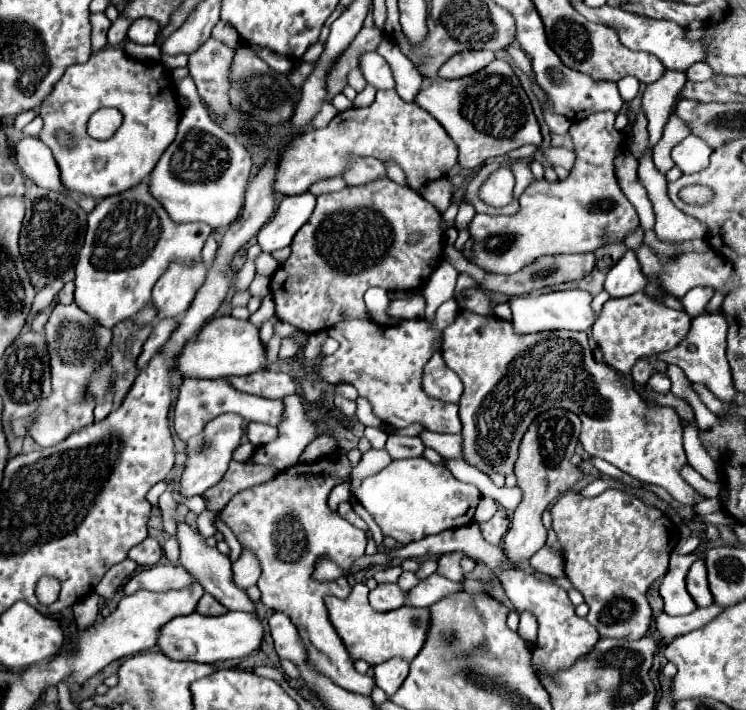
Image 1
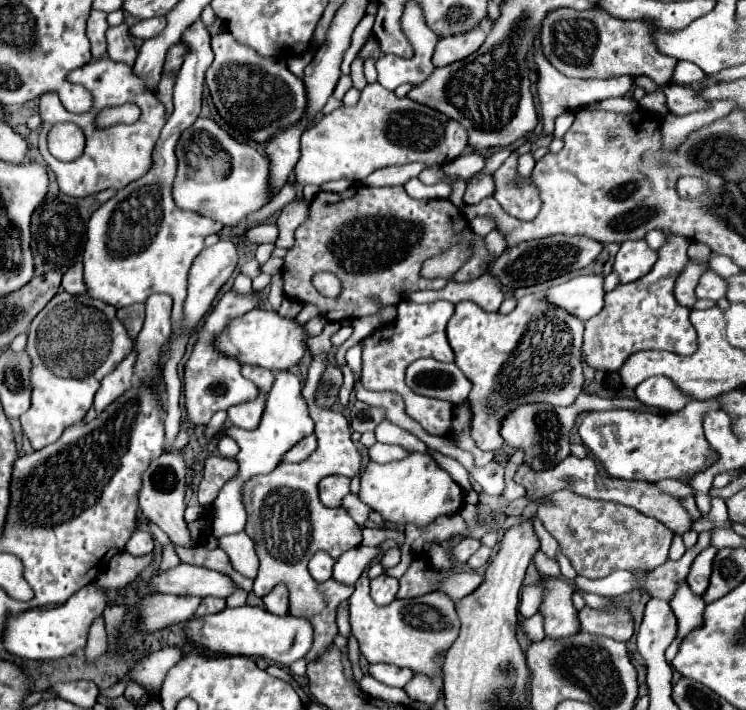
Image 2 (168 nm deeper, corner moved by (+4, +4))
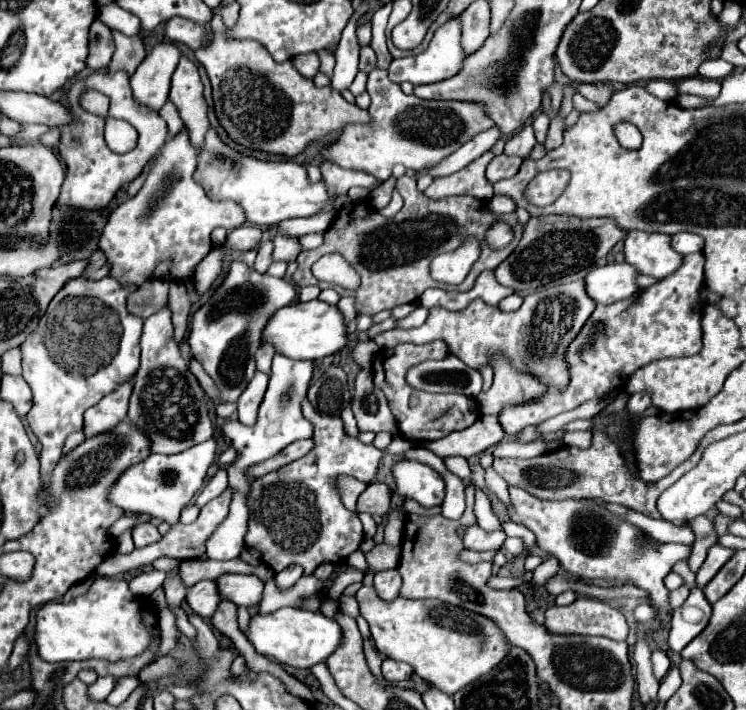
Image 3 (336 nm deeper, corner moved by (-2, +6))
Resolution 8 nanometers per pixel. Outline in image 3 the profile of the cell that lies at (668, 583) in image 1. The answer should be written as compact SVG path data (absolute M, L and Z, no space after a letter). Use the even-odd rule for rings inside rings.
M694 588L688 600L682 604L682 608L676 608L672 614L668 646L674 654L678 654L686 644L690 644L708 626L710 612L712 608L704 592L700 588Z

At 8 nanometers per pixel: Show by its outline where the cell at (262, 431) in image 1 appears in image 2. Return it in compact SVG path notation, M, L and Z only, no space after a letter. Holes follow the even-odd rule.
M258 390L258 396L254 400L230 406L228 408L230 422L244 430L254 430L260 424L260 414L264 412L264 398L266 398L266 394L262 390Z

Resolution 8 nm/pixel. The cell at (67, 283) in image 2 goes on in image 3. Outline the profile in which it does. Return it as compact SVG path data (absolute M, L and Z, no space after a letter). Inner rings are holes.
M96 250L90 260L88 260L88 266L86 266L86 272L82 274L82 278L88 278L88 280L102 280L104 276L108 276L108 262L106 262L106 256L104 252Z

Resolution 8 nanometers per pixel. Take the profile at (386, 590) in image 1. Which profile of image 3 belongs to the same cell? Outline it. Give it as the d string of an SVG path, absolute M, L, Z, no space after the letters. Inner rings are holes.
M394 568L394 570L382 570L382 572L376 572L374 574L374 586L378 590L378 596L382 600L394 600L398 596L398 590L402 586L402 580L400 580L400 572Z

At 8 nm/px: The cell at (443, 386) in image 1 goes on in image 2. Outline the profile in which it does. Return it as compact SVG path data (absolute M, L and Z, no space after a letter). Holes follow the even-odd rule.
M420 358L406 368L406 384L416 394L448 400L452 404L468 402L472 382L456 364L444 364L432 358Z

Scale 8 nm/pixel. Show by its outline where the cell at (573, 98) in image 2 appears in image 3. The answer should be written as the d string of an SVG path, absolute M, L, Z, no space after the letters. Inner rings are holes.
M598 82L598 84L580 84L578 92L592 100L592 102L598 102L600 106L604 106L608 102L608 98L614 94L614 86L612 84L604 84L604 82Z

